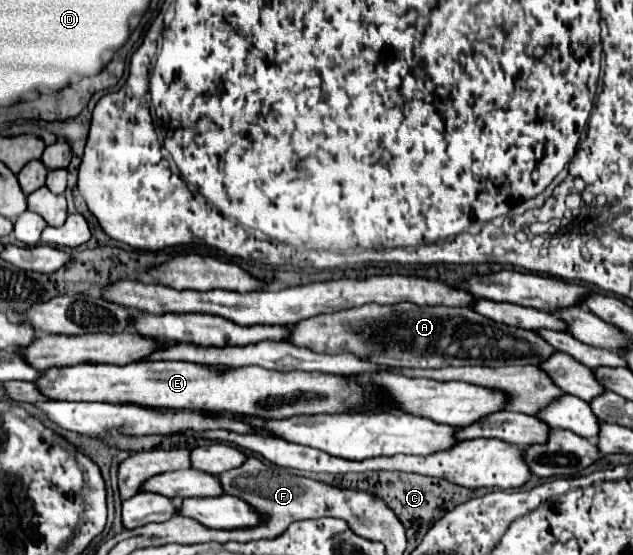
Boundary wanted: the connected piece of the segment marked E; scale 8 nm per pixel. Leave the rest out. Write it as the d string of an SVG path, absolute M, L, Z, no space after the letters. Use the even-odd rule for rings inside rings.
M146 361L146 363L128 363L128 365L108 365L108 363L80 363L72 367L50 367L40 373L34 381L36 389L54 401L100 401L100 403L136 403L144 407L166 407L166 409L190 409L198 413L240 413L240 415L258 415L262 419L284 419L294 415L316 415L316 413L346 413L358 405L364 405L362 387L354 385L342 375L326 373L304 373L304 371L268 371L262 367L234 367L224 373L210 371L200 363L184 361Z

